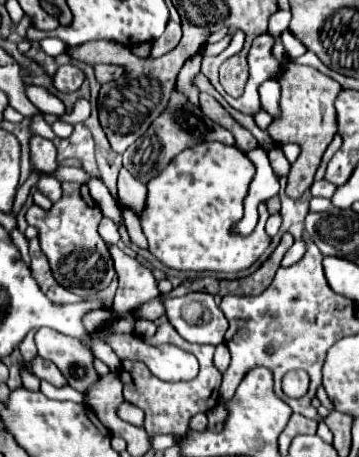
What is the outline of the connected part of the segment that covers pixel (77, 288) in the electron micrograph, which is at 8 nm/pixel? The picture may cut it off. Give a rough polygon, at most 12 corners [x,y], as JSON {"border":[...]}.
{"border":[[89,187],[31,205],[53,277],[89,299],[115,277]]}

